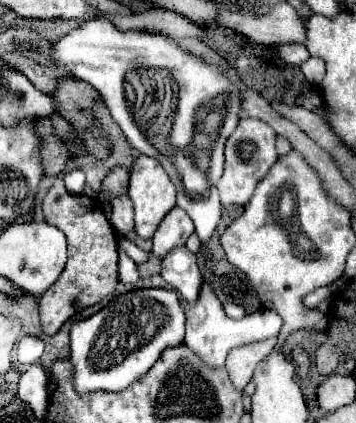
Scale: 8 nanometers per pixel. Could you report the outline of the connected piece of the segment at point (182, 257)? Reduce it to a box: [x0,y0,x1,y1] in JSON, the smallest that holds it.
[161,247,203,305]

